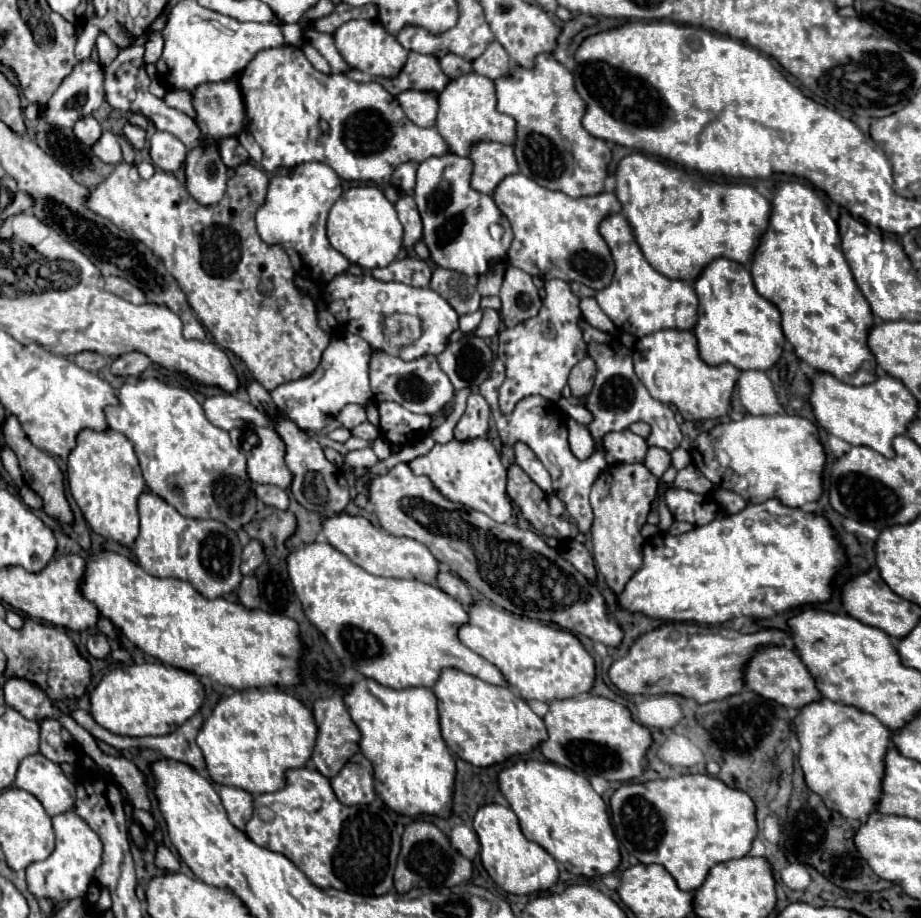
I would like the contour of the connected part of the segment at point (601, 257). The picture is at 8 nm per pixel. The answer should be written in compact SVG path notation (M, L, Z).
M512 174L498 184L492 198L514 230L514 240L506 254L510 266L526 270L530 276L542 280L562 278L566 282L582 282L594 290L602 290L612 282L614 260L610 256L608 270L608 244L598 228L606 216L622 210L614 194L602 192L598 196L570 198L564 192L538 186L524 174Z

